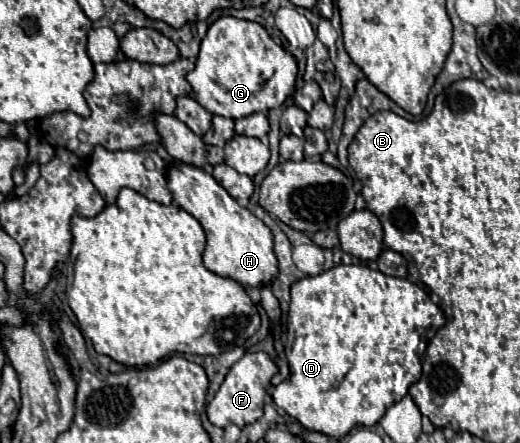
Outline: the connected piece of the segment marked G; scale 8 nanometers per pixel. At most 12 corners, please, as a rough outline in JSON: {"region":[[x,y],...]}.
{"region":[[211,24],[193,98],[231,120],[279,108],[295,58],[261,24]]}

